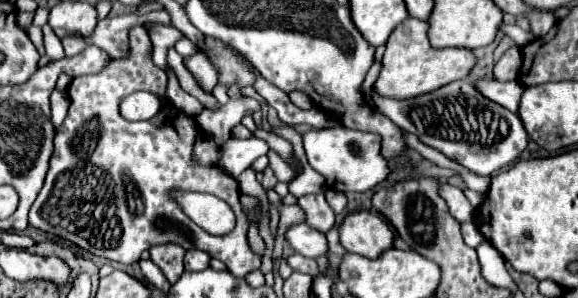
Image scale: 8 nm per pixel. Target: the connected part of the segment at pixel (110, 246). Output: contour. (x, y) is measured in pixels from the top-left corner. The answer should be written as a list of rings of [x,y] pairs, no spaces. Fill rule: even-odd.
[[[135,26],[129,30],[129,50],[125,58],[111,60],[97,74],[73,78],[73,82],[67,88],[67,96],[69,96],[71,106],[69,106],[67,118],[63,120],[63,124],[57,128],[57,134],[55,134],[55,150],[49,162],[45,186],[41,188],[37,200],[33,202],[29,210],[29,224],[33,228],[61,236],[95,256],[115,260],[121,264],[131,264],[139,260],[143,246],[187,242],[189,248],[197,248],[197,250],[207,252],[213,258],[219,258],[227,266],[227,270],[237,278],[245,278],[249,272],[261,268],[263,254],[255,254],[249,246],[249,238],[247,238],[249,220],[239,202],[239,184],[233,178],[229,178],[229,174],[221,170],[219,166],[199,166],[193,163],[193,144],[199,138],[203,138],[205,132],[193,116],[169,104],[167,74],[159,66],[153,64],[151,42],[143,26]],[[135,90],[153,90],[153,94],[163,98],[161,110],[149,120],[151,126],[131,126],[131,122],[127,122],[119,114],[119,102]],[[173,190],[203,192],[203,194],[213,194],[221,198],[223,202],[229,204],[229,208],[237,216],[235,228],[225,236],[207,234],[171,198]]]

